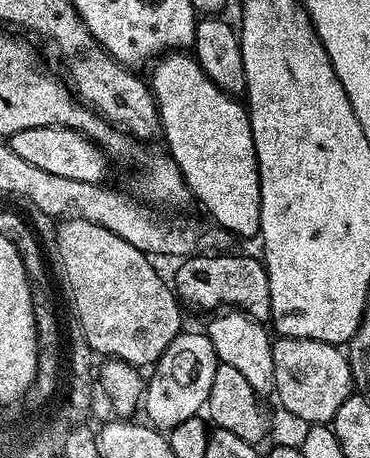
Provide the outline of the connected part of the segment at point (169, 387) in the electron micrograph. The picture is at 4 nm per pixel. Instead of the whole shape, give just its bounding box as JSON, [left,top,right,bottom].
[142,331,218,432]

